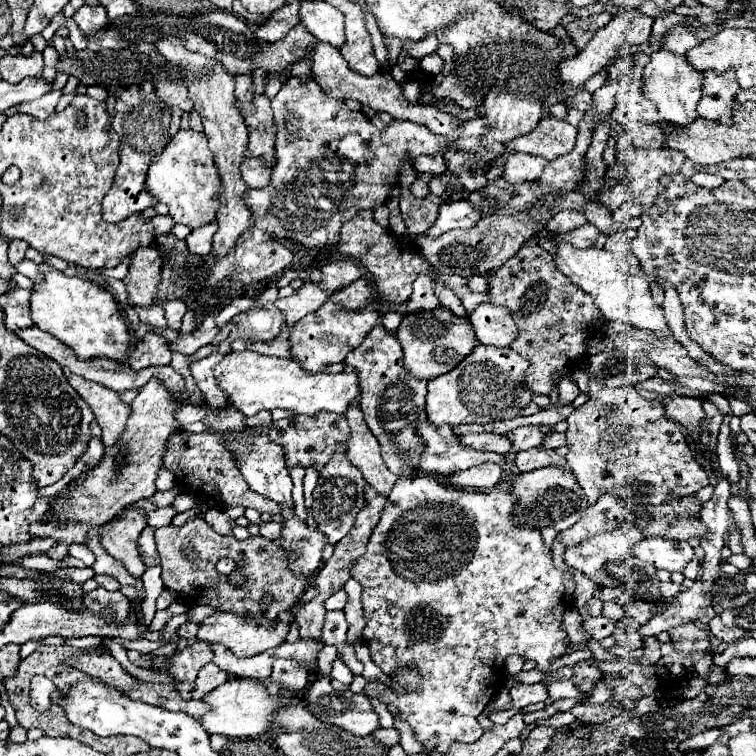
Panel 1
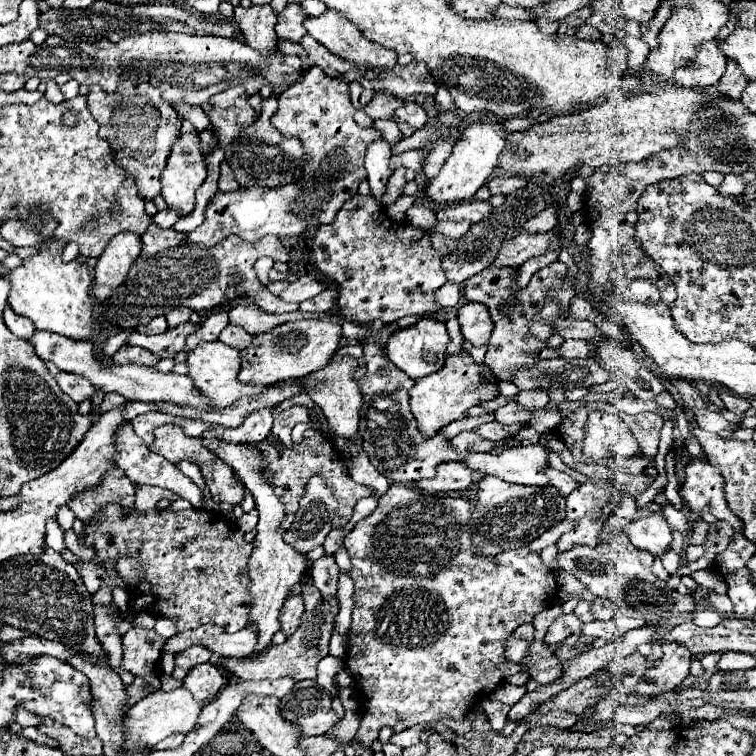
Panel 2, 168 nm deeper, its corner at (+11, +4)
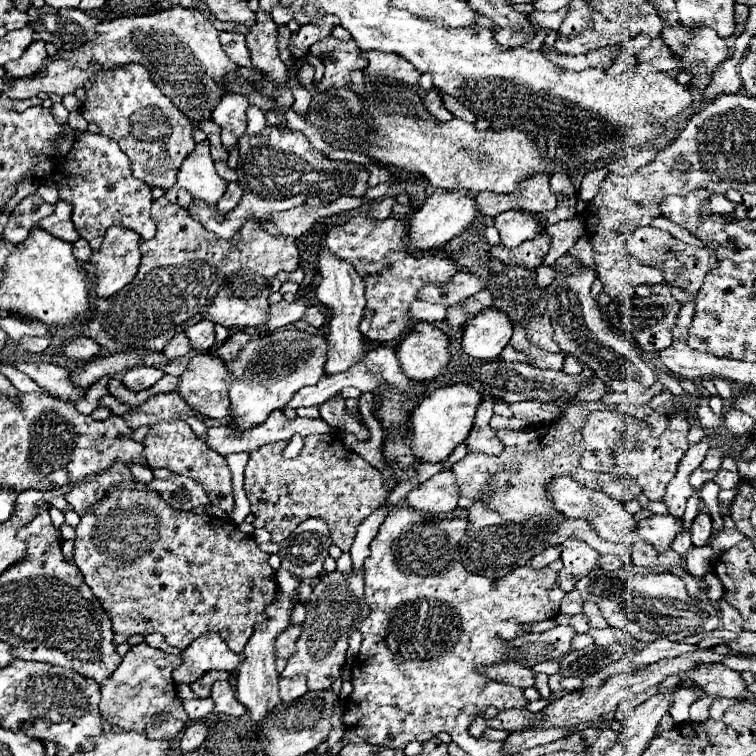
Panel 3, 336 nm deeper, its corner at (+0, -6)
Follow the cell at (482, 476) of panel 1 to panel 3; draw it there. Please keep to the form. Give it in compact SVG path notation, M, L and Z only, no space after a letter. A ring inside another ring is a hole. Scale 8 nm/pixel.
M438 472L406 496L410 508L426 514L450 512L456 508L458 498L460 496L456 496L456 478L452 476L452 472Z

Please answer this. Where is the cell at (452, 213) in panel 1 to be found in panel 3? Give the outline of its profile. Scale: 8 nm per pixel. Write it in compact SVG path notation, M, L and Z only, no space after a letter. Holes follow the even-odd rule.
M524 210L502 212L500 216L494 218L494 222L496 222L494 226L500 232L502 244L506 248L516 248L524 240L534 240L546 228L544 222L540 222L540 218L536 214L524 212Z

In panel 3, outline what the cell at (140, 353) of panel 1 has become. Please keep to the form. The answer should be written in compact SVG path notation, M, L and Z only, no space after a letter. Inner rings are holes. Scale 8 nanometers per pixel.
M136 366L124 374L122 384L132 392L140 392L140 390L152 388L162 376L164 376L162 370L156 370L152 366Z

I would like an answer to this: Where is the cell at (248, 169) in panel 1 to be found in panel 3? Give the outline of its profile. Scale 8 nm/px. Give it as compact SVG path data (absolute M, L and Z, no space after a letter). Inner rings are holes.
M230 182L228 188L226 188L226 192L224 192L224 196L222 196L222 198L218 200L218 204L216 204L218 214L228 214L228 212L240 202L240 198L242 198L242 188L240 188L240 184Z

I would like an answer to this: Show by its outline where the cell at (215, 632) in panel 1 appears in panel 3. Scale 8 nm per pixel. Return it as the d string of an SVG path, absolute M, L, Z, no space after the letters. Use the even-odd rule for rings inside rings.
M202 634L184 652L184 664L174 672L174 682L192 684L210 670L232 672L240 664L240 656L234 654L218 634Z

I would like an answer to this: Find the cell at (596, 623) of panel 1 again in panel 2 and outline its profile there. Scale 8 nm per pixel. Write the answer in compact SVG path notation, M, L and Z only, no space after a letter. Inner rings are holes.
M563 614L549 626L545 634L547 644L561 644L567 636L581 634L581 620L575 614Z

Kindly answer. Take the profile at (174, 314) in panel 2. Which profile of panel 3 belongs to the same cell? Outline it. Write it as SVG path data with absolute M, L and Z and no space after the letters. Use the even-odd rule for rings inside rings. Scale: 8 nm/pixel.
M202 320L198 322L196 326L190 326L184 330L186 336L190 338L194 350L200 350L200 352L206 352L214 346L216 342L216 332L214 332L214 324L210 320Z

